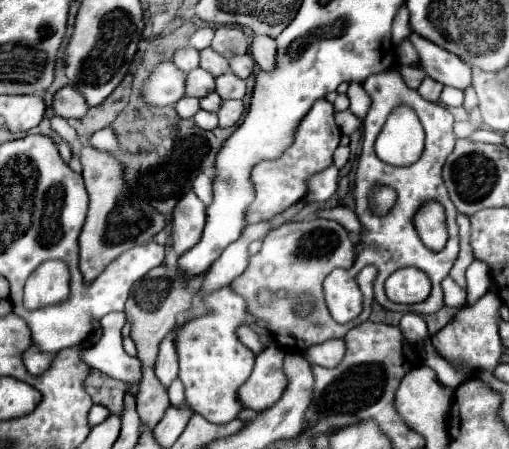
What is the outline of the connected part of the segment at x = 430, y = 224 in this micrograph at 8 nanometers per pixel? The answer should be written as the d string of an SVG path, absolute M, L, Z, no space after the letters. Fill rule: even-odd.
M427 200L421 204L417 214L413 216L415 230L419 232L421 242L429 250L443 250L447 244L447 224L445 224L445 210L437 200Z

